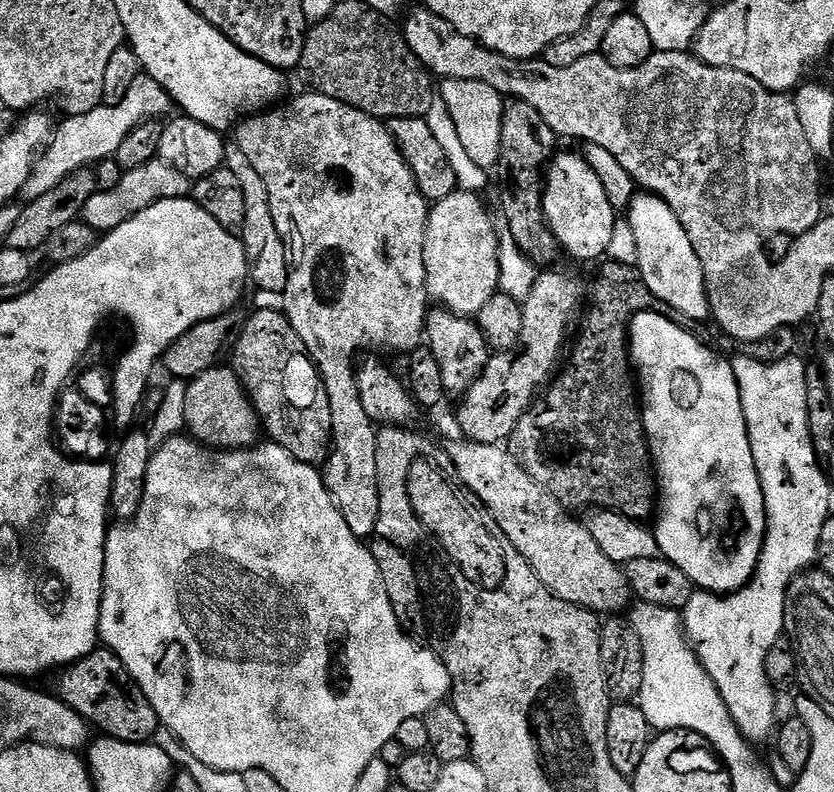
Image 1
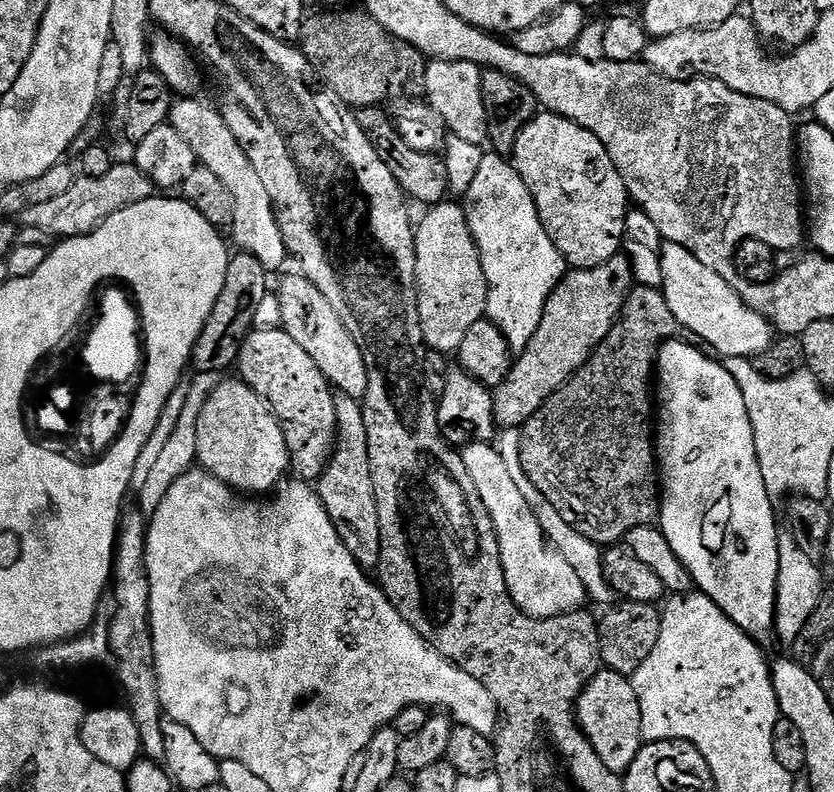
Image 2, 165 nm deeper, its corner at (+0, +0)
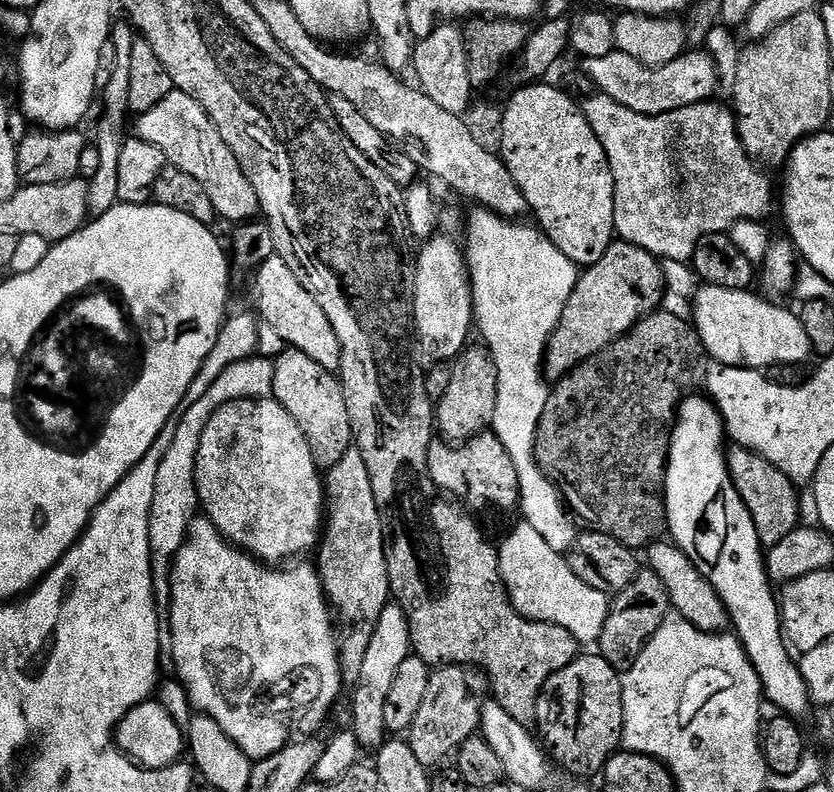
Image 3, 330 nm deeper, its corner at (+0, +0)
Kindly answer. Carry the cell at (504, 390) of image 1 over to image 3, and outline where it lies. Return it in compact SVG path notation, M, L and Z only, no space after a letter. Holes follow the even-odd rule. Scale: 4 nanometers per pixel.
M617 239L598 262L579 273L577 285L566 302L557 328L549 336L544 354L543 375L555 382L572 372L582 361L606 350L613 341L661 307L666 297L661 261L646 250Z

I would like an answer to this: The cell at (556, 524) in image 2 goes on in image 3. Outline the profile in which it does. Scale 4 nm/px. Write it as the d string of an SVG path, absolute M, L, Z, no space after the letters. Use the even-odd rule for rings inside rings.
M479 206L471 210L472 212L469 218L468 216L466 218L466 228L468 224L468 234L466 236L466 242L464 241L464 253L465 264L468 265L469 283L472 285L473 321L477 331L479 332L480 330L481 336L479 337L481 338L481 341L487 345L488 349L491 350L491 356L494 358L494 364L497 367L498 373L498 395L494 408L494 418L492 419L490 426L497 438L499 438L499 441L502 442L502 446L505 446L506 450L509 451L511 461L514 462L514 468L518 471L521 505L520 514L523 514L523 516L521 516L523 521L526 524L533 526L534 530L537 530L538 534L541 534L542 538L544 538L556 552L566 554L571 551L571 548L576 543L578 527L576 528L574 524L575 519L569 515L558 487L552 483L549 477L545 475L538 466L535 449L538 422L541 421L542 412L545 410L546 402L549 400L550 394L549 385L546 383L543 375L544 354L547 351L549 336L557 328L557 324L561 320L561 316L564 313L566 302L569 301L570 294L573 293L574 286L577 285L580 268L579 265L570 262L569 258L562 254L562 252L558 250L558 248L548 240L548 237L545 236L545 234L537 227L534 227L533 225L530 225L530 227L520 224L524 222L517 222L508 219L507 217L499 216L495 212L491 212L486 208Z

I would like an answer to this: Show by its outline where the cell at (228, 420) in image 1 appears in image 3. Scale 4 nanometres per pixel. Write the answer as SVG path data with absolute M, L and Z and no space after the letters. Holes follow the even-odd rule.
M274 398L232 400L206 422L196 455L196 498L203 515L229 544L243 548L269 566L303 557L303 552L317 547L322 536L326 501L321 473L298 422Z

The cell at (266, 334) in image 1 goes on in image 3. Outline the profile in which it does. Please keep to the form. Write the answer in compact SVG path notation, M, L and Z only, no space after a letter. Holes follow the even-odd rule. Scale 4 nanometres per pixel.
M297 348L284 350L280 357L275 357L274 363L276 369L272 396L288 411L290 418L298 422L317 469L327 470L338 466L342 454L354 447L354 441L344 385L340 383L337 373L318 366L314 358L306 358L306 354Z

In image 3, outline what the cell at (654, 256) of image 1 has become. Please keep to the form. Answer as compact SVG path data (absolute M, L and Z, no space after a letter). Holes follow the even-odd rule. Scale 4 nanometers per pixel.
M704 284L697 287L694 297L696 304L696 320L694 327L700 335L700 343L704 345L705 353L717 364L729 364L732 368L754 368L767 370L775 364L803 365L807 356L813 355L810 338L806 338L806 329L802 327L799 315L788 308L779 308L779 303L765 298L752 290L735 292L722 286Z

